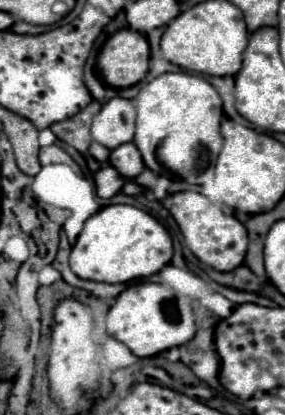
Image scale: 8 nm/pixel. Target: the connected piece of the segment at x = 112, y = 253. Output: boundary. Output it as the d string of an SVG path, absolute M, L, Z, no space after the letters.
M111 204L85 222L85 228L71 250L69 264L79 278L117 284L159 272L169 264L171 254L171 236L151 214L129 204Z

